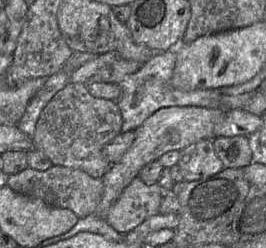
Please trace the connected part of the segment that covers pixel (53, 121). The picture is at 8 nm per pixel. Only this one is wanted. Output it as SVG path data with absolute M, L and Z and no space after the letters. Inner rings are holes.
M69 83L58 91L43 108L33 136L34 149L47 157L52 165L79 169L93 178L102 178L111 163L104 155L105 146L121 133L122 116L113 100L93 97L82 83Z

